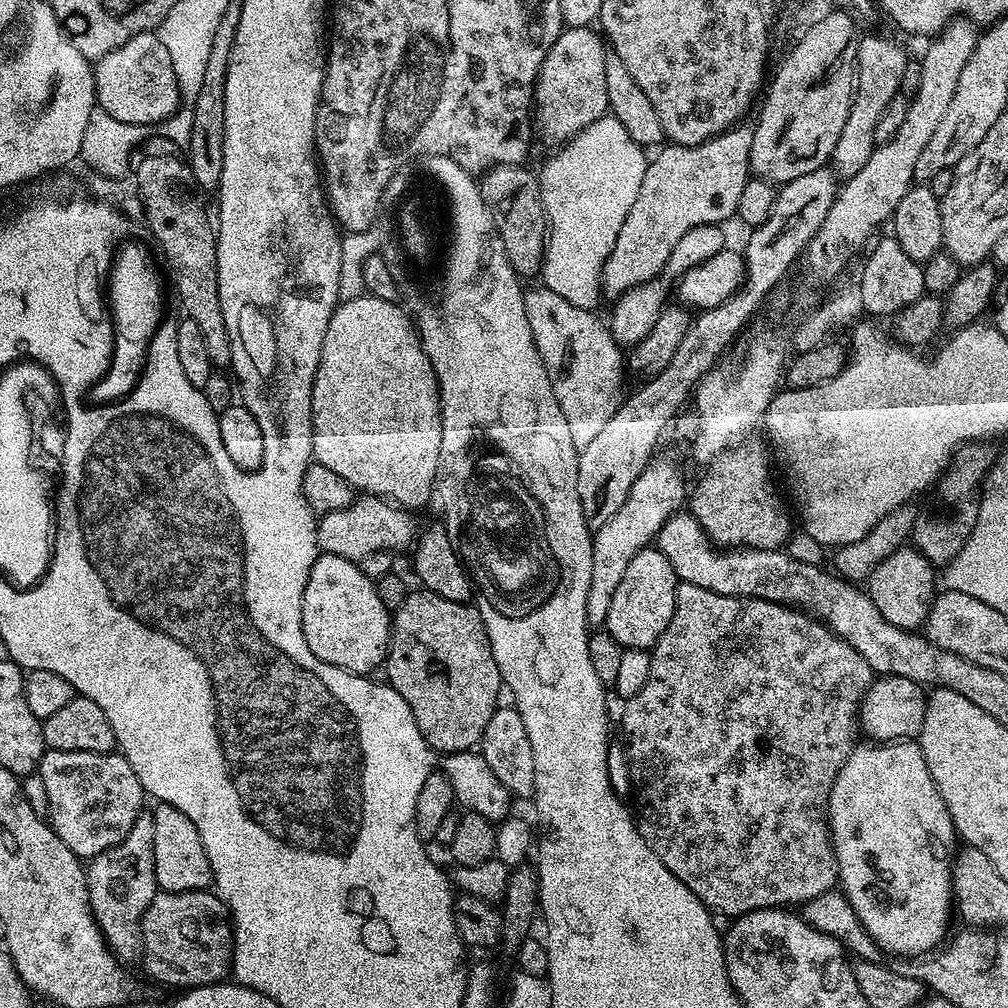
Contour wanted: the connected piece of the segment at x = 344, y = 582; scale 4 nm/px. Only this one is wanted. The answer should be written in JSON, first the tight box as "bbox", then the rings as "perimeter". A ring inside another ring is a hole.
{"bbox":[302,552,390,674],"perimeter":[[[326,552],[317,555],[302,594],[302,630],[306,646],[319,660],[347,672],[367,674],[374,666],[385,663],[390,643],[390,613],[382,606],[374,581],[362,574],[357,561]]]}

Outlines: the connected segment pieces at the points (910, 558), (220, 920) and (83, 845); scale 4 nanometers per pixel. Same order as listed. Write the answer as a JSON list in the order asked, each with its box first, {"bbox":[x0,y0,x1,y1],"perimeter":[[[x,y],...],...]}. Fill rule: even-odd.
[{"bbox":[866,546,937,630],"perimeter":[[[905,546],[894,550],[890,558],[882,561],[866,581],[866,591],[890,626],[920,630],[928,618],[932,601],[937,595],[934,565],[916,548]]]},{"bbox":[140,891,232,990],"perimeter":[[[157,891],[140,920],[144,968],[158,983],[169,984],[175,990],[227,981],[232,963],[232,929],[227,903],[215,891]]]},{"bbox":[38,748,146,858],"perimeter":[[[50,748],[40,760],[38,773],[46,788],[46,819],[58,838],[62,838],[62,842],[66,842],[66,846],[70,846],[78,858],[91,858],[110,850],[110,846],[118,846],[118,842],[130,834],[130,826],[134,826],[136,819],[145,811],[146,793],[138,782],[138,774],[134,774],[128,759],[115,751],[63,752]]]}]

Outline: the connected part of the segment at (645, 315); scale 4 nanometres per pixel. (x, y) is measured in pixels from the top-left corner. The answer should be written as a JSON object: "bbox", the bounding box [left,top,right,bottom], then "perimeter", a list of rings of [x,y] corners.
{"bbox":[608,224,726,348],"perimeter":[[[707,224],[706,226],[696,226],[689,233],[681,237],[681,241],[674,246],[673,253],[667,259],[667,266],[656,278],[650,282],[643,283],[642,286],[635,287],[634,290],[627,291],[617,299],[611,308],[612,314],[608,318],[608,327],[616,344],[622,348],[631,348],[642,340],[650,332],[651,327],[658,320],[665,306],[666,298],[670,292],[670,286],[674,280],[680,279],[685,273],[696,265],[706,262],[707,258],[712,258],[721,252],[726,246],[724,231],[719,225]]]}

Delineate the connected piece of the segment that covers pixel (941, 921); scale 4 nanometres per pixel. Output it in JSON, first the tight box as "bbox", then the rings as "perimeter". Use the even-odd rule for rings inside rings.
{"bbox":[828,740,958,958],"perimeter":[[[907,740],[857,743],[853,747],[852,753],[846,758],[842,770],[838,770],[838,778],[834,778],[834,786],[830,790],[830,798],[828,799],[828,834],[832,841],[832,849],[836,855],[836,874],[839,891],[844,893],[844,897],[850,902],[854,914],[858,914],[862,926],[881,950],[885,953],[893,952],[896,958],[915,958],[925,955],[945,943],[946,937],[949,935],[948,919],[954,916],[952,866],[954,853],[958,848],[958,837],[954,822],[950,818],[950,810],[946,806],[946,802],[942,802],[942,794],[926,766],[926,758],[922,754],[919,743]]]}

